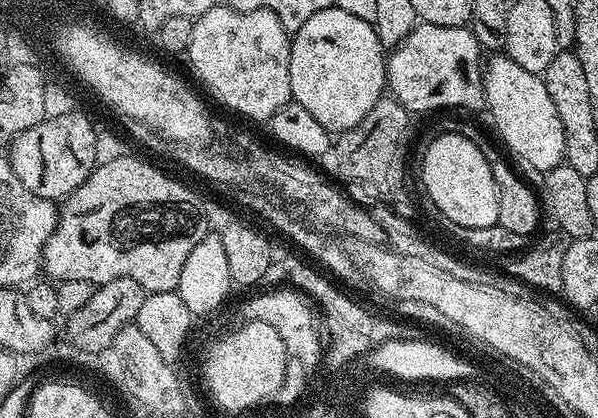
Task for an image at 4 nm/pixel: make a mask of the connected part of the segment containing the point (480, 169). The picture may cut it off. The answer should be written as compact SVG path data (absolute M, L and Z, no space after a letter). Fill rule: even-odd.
M469 133L438 134L427 144L426 151L422 154L422 186L426 189L431 204L435 206L434 210L453 224L472 229L498 225L500 200L496 180L492 176L492 168L488 168L488 160L484 160L484 152L480 152L478 145L470 139Z

